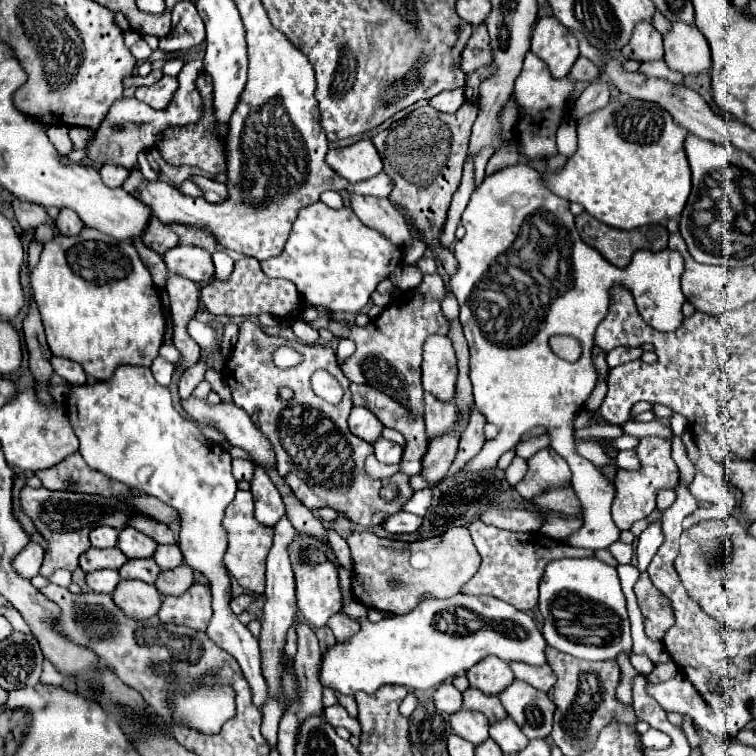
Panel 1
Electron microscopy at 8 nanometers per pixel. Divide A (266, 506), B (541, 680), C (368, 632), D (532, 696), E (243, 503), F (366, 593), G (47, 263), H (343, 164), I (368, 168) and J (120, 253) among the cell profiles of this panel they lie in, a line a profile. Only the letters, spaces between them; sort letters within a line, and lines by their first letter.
A
B
C
D
E
F
G J
H I

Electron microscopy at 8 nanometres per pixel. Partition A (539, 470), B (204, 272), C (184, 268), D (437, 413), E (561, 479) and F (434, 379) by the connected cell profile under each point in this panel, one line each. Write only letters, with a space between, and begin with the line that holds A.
A E
B C
D
F

